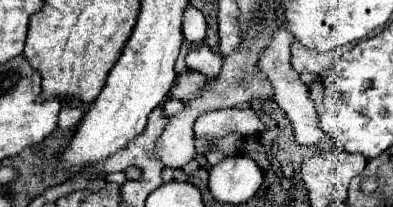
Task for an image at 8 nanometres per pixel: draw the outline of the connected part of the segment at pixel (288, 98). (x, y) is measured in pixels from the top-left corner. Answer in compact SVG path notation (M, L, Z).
M276 31L272 45L264 51L264 71L262 73L266 73L266 77L270 79L270 83L274 87L274 101L280 105L280 109L284 109L284 113L292 121L296 141L300 145L316 145L326 135L322 135L322 129L318 129L318 115L314 109L314 101L310 99L310 89L306 83L300 81L300 75L296 73L296 69L290 63L290 41L292 39L294 37L290 31Z

